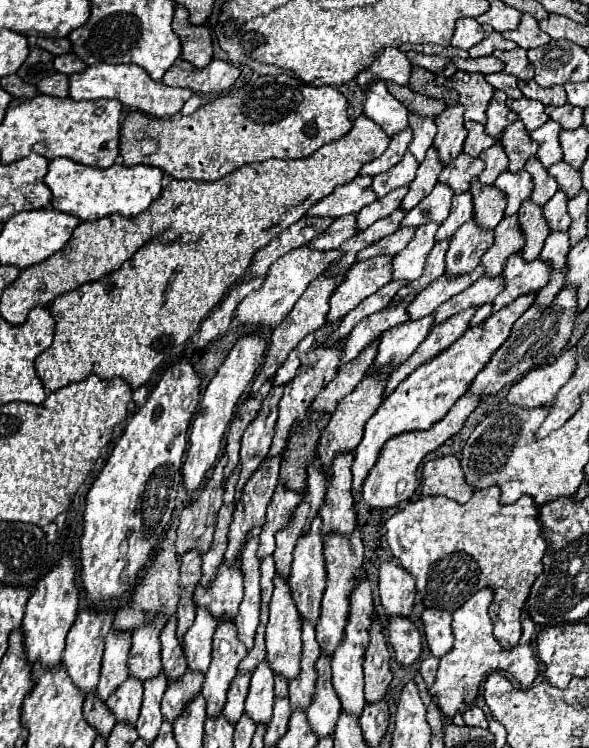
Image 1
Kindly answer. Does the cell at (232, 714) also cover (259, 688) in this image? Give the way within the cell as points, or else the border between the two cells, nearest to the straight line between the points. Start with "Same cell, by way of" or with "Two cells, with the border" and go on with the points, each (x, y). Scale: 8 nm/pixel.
Two cells, with the border (244, 711), (245, 700), (249, 691), (249, 684), (251, 681), (252, 673)

